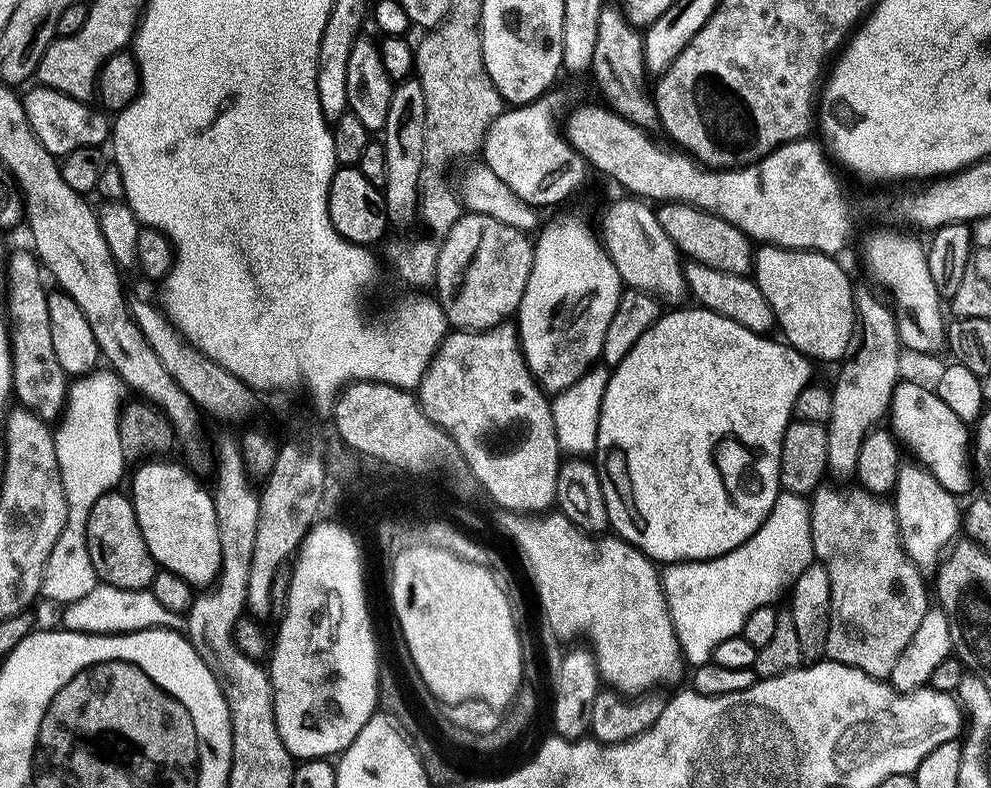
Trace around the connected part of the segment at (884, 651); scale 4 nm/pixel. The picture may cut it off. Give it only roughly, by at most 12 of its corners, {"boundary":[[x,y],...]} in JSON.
{"boundary":[[811,501],[833,664],[887,681],[930,610],[896,509]]}

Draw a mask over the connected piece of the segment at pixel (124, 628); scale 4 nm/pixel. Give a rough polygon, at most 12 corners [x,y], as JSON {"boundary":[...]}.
{"boundary":[[105,583],[67,605],[63,627],[85,636],[183,633],[152,591]]}

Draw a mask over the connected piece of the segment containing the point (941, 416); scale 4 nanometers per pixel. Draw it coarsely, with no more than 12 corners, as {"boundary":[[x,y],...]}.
{"boundary":[[901,381],[890,430],[948,493],[972,490],[972,434]]}

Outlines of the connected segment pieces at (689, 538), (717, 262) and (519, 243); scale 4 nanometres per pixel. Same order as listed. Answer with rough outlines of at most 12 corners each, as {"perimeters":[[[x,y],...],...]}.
{"perimeters":[[[706,308],[612,372],[611,531],[664,566],[762,530],[813,361]],[[688,204],[658,215],[681,257],[722,274],[753,271],[754,242]],[[464,214],[434,283],[449,325],[488,332],[520,311],[525,233]]]}

